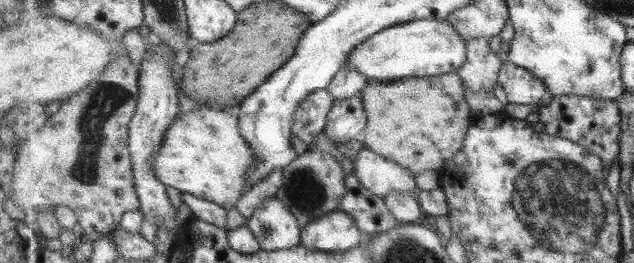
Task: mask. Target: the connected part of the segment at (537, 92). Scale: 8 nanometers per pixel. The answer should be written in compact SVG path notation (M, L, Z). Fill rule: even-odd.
M509 60L503 62L499 84L512 104L538 104L547 91L542 79Z

